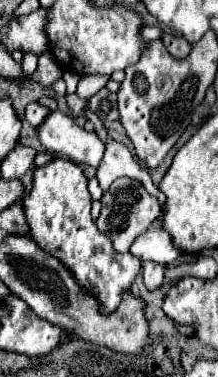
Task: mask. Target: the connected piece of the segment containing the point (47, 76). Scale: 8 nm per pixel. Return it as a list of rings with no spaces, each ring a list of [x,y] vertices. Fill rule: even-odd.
[[[50,52],[40,54],[40,62],[38,62],[38,70],[34,72],[32,80],[42,84],[42,86],[52,86],[52,82],[56,78],[62,76],[62,68],[58,66],[58,60],[54,56],[50,56]]]

